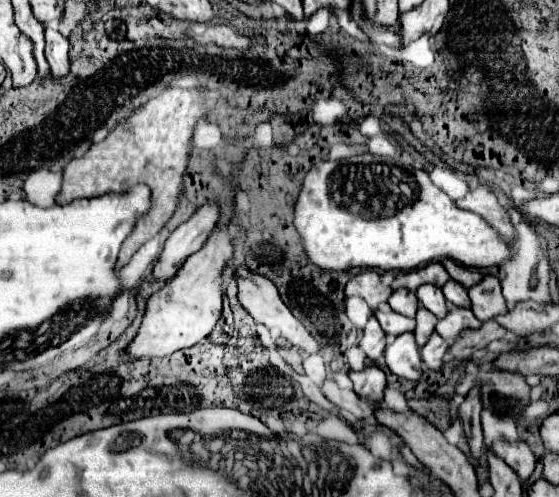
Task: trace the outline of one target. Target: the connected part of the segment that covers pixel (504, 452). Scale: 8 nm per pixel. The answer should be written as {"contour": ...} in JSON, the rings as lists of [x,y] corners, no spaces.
{"contour":[[[496,439],[490,449],[494,451],[496,457],[504,459],[504,463],[516,471],[520,481],[526,481],[532,475],[536,457],[524,441],[516,441],[514,445],[508,445],[508,441],[504,439]]]}

